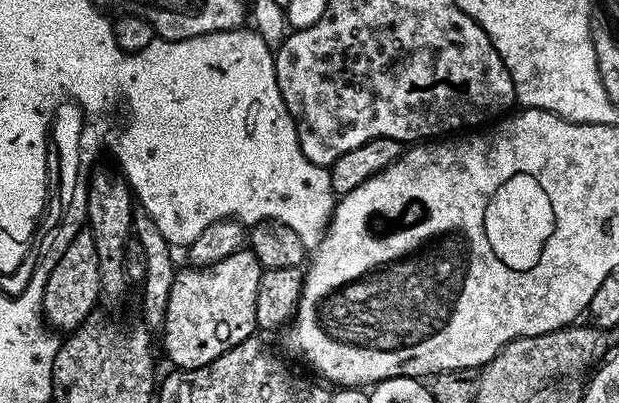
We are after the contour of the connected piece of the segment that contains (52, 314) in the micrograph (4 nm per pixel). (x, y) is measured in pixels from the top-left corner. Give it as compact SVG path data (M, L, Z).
M81 230L74 235L72 242L68 242L64 254L60 254L60 260L53 267L52 274L46 277L42 299L43 317L57 331L74 331L91 317L97 300L101 299L101 293L100 257L96 254L96 241L88 230Z

